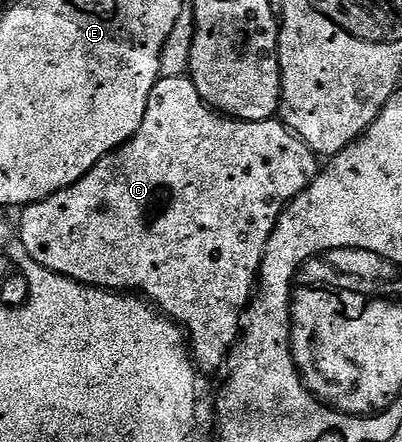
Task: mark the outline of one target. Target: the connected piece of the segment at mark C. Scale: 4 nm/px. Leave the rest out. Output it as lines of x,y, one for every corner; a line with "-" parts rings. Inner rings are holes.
159,76
152,87
152,95
148,95
148,111
144,111
144,123
140,123
140,131
136,131
136,135
132,135
132,139
125,141
116,151
100,159
100,163
96,163
96,167
92,167
92,171
88,171
76,183
56,191
48,199
25,206
21,210
22,222
16,233
24,243
27,258
40,263
40,267
48,267
48,271
56,271
81,285
95,285
97,289
133,291
135,294
145,295
165,316
182,326
195,366
201,372
203,369
206,373
214,373
221,365
223,368
227,364
230,351
238,342
244,314
250,308
258,274
262,271
266,244
270,242
280,215
296,199
296,195
300,195
312,183
312,179
316,179
319,168
319,154
313,153
299,137
295,137
293,131
287,129
281,120
231,119
207,105
189,76

